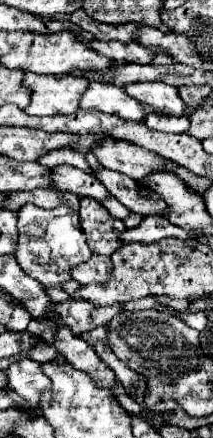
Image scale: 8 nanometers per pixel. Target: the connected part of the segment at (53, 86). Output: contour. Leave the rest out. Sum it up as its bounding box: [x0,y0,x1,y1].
[24,73,88,115]

